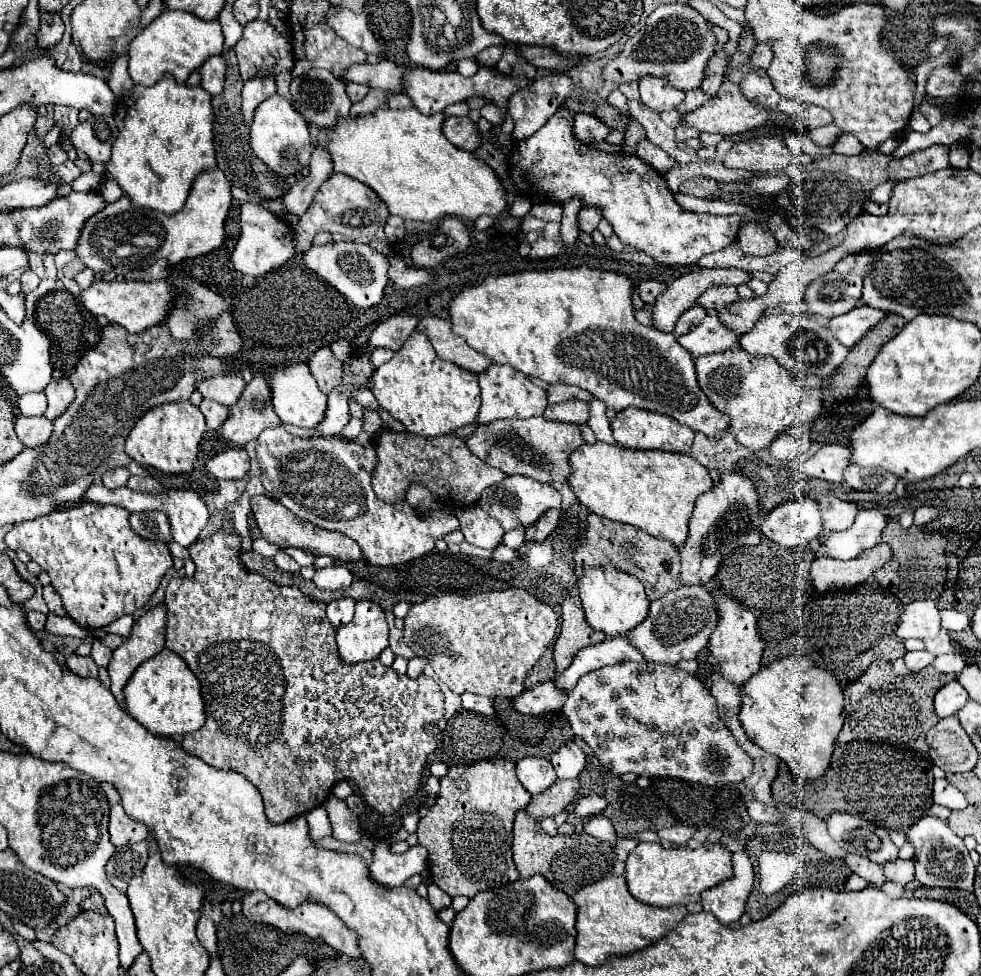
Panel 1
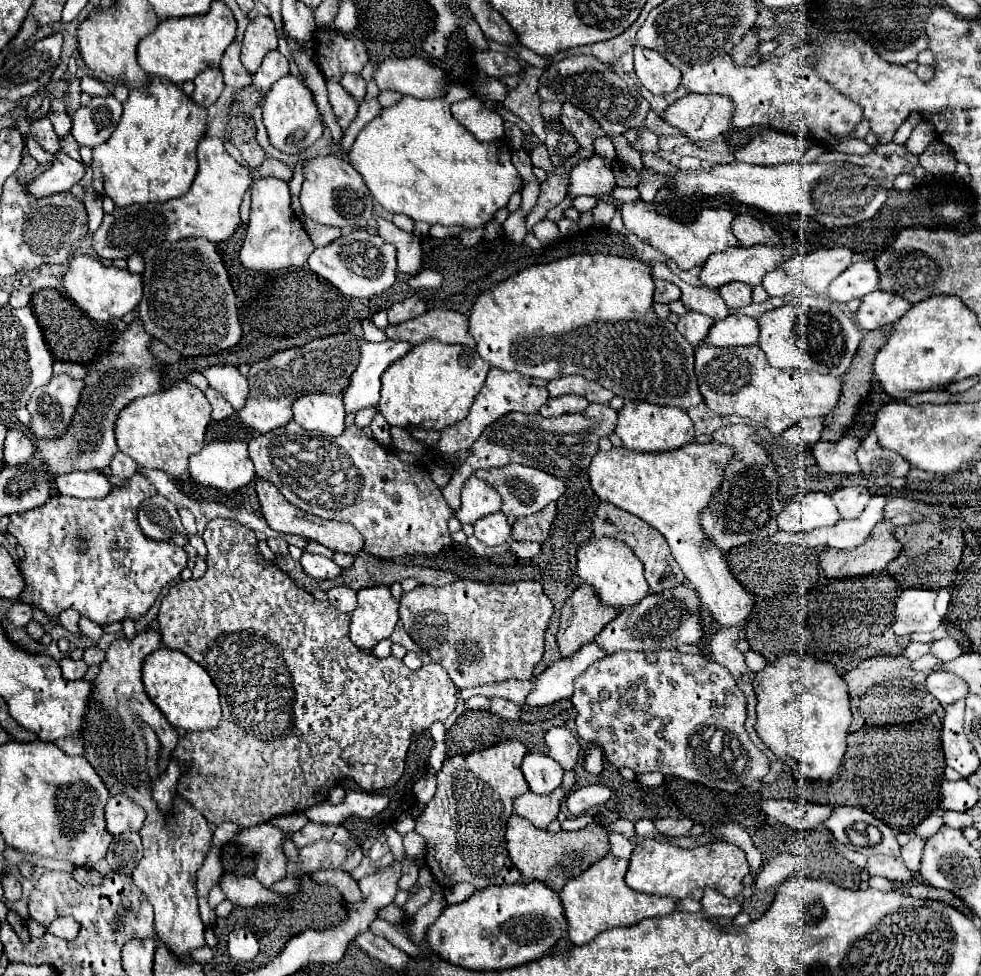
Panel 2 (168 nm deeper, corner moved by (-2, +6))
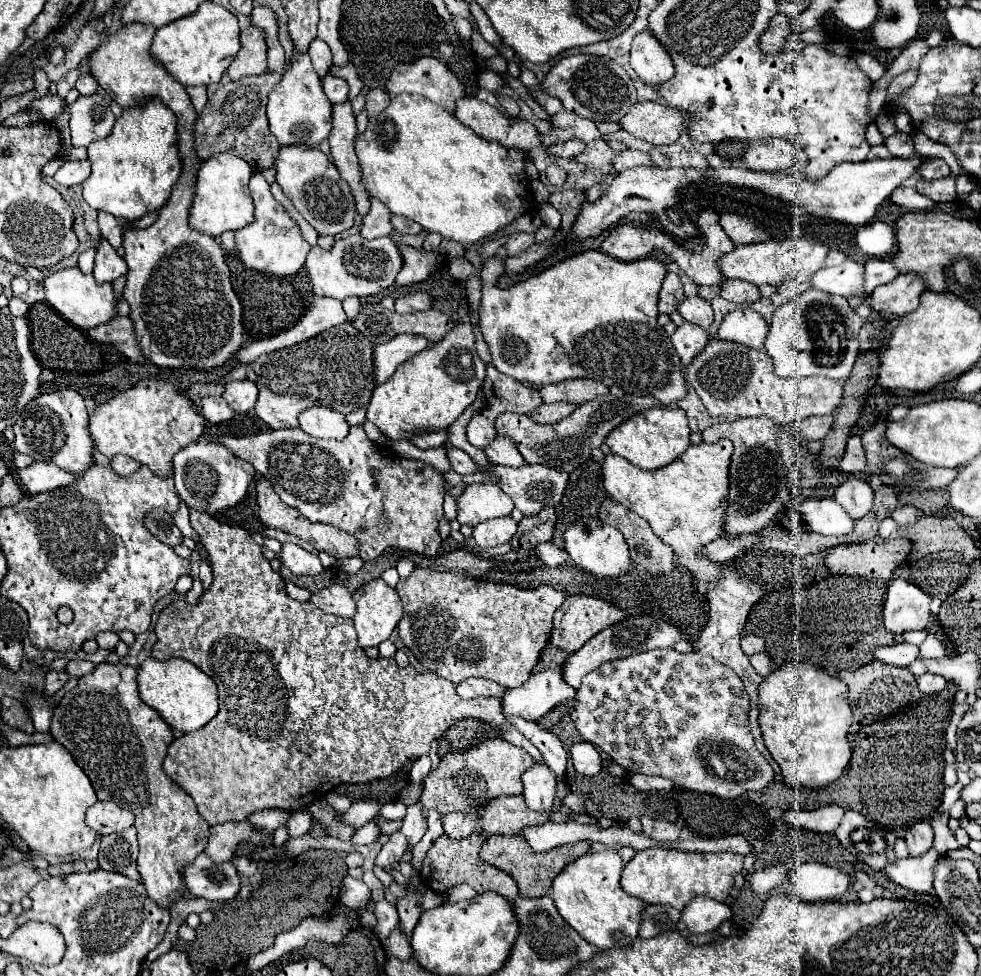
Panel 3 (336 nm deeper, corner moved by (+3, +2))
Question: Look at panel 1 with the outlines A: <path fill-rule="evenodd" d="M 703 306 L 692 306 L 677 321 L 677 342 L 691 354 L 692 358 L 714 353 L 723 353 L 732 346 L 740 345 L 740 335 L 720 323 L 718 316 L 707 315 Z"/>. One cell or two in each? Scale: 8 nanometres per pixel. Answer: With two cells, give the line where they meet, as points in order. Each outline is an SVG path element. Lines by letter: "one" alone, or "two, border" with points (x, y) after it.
A: two, border (708, 315), (686, 332), (676, 335)

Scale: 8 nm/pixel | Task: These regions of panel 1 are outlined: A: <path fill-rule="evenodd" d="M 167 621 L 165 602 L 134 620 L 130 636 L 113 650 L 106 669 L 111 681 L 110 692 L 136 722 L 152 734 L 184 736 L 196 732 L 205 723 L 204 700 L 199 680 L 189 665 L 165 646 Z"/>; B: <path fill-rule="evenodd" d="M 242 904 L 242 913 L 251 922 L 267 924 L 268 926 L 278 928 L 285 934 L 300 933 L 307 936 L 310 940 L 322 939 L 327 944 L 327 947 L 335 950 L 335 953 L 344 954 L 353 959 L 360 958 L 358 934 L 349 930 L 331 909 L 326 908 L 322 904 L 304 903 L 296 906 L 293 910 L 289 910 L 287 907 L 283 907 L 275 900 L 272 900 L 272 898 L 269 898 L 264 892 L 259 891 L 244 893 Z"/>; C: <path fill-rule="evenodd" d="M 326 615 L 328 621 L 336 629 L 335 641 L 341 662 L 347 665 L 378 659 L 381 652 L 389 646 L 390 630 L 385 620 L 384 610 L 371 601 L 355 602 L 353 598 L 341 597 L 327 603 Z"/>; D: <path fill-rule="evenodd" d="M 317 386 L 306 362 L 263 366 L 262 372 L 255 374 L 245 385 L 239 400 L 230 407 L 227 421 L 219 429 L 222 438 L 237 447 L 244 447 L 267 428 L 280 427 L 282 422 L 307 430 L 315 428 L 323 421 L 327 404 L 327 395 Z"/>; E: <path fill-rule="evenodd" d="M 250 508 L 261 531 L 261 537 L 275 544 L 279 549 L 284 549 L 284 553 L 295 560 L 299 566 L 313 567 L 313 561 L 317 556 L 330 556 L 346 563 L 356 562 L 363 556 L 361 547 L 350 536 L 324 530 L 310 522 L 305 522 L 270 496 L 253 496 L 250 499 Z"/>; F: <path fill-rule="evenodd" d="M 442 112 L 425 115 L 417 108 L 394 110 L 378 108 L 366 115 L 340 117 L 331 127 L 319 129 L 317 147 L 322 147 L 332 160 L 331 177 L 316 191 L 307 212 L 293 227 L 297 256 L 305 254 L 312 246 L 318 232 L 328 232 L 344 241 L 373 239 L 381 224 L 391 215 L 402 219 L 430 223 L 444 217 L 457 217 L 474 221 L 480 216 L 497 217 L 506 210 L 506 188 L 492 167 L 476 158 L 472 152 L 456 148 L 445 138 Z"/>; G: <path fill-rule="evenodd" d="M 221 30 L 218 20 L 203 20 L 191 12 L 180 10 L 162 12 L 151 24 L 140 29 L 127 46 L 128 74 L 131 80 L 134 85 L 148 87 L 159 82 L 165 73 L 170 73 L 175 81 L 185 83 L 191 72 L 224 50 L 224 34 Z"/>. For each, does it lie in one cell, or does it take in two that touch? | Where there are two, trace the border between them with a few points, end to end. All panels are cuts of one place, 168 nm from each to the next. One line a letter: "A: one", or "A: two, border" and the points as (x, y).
A: two, border (165, 646), (162, 650), (143, 661), (134, 670), (122, 687), (123, 703)
B: one
C: two, border (356, 602), (351, 619), (336, 629)
D: two, border (261, 374), (270, 394), (273, 411), (281, 422)
E: two, border (283, 548), (290, 546), (299, 547), (316, 556)
F: two, border (333, 173), (349, 175), (368, 185), (381, 198), (392, 214)
G: one

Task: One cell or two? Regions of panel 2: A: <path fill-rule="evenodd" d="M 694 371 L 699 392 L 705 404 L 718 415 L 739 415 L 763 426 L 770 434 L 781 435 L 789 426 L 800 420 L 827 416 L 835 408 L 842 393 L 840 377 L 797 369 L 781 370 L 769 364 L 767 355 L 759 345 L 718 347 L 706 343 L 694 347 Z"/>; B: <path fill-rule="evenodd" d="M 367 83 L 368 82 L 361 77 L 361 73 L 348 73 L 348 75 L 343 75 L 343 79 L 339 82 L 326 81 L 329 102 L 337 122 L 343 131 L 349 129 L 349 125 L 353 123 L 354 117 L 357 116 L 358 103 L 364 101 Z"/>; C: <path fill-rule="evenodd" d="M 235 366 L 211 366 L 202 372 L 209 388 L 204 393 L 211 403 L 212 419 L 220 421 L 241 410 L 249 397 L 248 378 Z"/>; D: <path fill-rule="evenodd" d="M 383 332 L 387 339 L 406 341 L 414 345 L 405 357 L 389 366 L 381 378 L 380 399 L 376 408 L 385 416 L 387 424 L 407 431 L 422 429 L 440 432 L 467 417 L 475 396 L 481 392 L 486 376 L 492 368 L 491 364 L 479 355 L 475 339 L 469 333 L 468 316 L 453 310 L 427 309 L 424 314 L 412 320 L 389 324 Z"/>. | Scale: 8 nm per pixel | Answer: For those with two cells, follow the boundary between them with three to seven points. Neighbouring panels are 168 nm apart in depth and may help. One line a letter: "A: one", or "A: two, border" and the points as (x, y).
A: one
B: two, border (339, 81), (340, 85), (357, 103)
C: two, border (209, 387), (215, 388), (236, 411)
D: two, border (414, 345), (425, 339), (434, 338), (443, 343), (460, 343), (475, 347)

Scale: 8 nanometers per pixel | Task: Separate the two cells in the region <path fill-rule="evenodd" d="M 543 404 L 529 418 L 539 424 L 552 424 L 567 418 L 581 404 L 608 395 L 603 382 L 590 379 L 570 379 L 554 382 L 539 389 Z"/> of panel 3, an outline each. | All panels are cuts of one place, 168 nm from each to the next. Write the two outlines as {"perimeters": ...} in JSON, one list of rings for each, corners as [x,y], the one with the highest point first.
{"perimeters":[[[[580,378],[547,384],[540,387],[539,392],[543,404],[564,401],[578,407],[596,397],[608,395],[609,388],[603,382]]],[[[554,402],[553,404],[542,404],[532,411],[529,418],[539,424],[552,424],[567,418],[576,410],[576,404],[570,402]]]]}

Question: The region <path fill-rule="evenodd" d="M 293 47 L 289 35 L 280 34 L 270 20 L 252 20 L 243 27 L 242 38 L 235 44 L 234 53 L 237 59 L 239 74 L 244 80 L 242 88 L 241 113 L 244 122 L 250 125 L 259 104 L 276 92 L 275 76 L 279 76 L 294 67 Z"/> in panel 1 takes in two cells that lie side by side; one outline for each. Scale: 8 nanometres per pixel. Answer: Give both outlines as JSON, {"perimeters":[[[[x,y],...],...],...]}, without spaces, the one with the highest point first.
{"perimeters":[[[[252,20],[243,27],[242,38],[235,44],[234,53],[237,59],[239,74],[242,80],[279,76],[294,67],[293,47],[289,35],[280,34],[270,20]]],[[[255,77],[244,81],[244,86],[242,88],[241,113],[243,113],[244,122],[248,125],[252,122],[259,104],[276,93],[275,84],[274,77]]]]}

